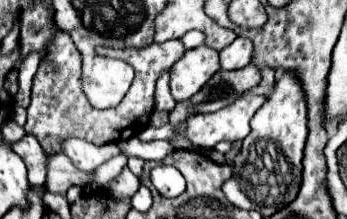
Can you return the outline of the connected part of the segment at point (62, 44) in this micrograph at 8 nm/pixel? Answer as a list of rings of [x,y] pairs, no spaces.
[[[57,28],[55,36],[51,38],[51,44],[47,46],[47,54],[39,64],[37,74],[33,76],[31,104],[27,108],[25,132],[33,134],[47,154],[59,154],[61,142],[67,138],[83,138],[97,146],[129,140],[131,136],[143,132],[149,126],[149,116],[155,106],[155,100],[153,100],[155,82],[161,70],[175,64],[183,56],[183,52],[185,48],[181,40],[167,40],[163,44],[153,42],[147,48],[123,48],[123,50],[101,48],[101,56],[119,58],[129,66],[133,66],[135,78],[129,92],[121,100],[121,104],[117,104],[115,108],[97,110],[87,102],[81,90],[81,54],[75,48],[71,36],[67,36],[67,32]]]

